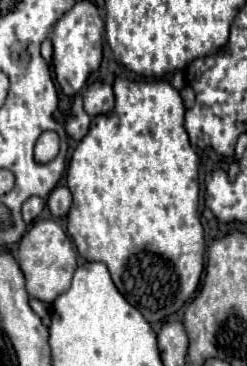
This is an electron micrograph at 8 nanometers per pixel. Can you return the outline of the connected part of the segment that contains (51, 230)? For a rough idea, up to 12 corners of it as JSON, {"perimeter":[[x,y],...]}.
{"perimeter":[[55,220],[23,234],[17,260],[29,296],[71,286],[75,246]]}

